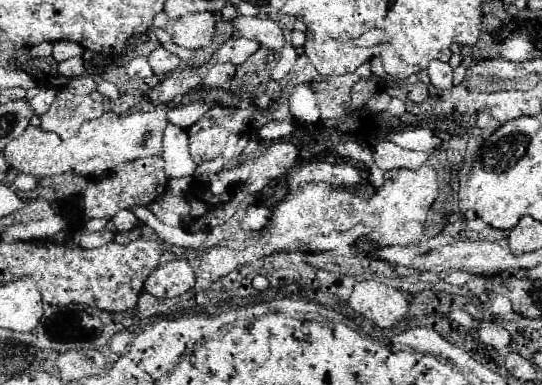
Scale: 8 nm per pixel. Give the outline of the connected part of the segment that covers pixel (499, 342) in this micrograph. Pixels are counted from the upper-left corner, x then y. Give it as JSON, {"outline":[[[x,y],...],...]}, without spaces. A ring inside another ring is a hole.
{"outline":[[[491,320],[481,322],[481,326],[479,326],[479,338],[481,338],[485,344],[493,346],[493,348],[505,348],[507,344],[511,344],[511,334],[509,334],[509,330],[503,328],[501,324],[491,322]]]}

